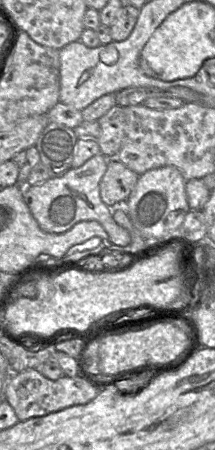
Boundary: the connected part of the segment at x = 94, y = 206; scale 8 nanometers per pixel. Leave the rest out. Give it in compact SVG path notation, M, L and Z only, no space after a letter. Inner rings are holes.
M98 154L81 167L71 168L64 175L51 177L43 183L23 188L23 198L39 227L53 234L62 234L82 221L98 221L107 232L110 241L118 246L131 242L128 230L121 227L113 218L113 211L100 197L100 182L107 170L108 159Z

